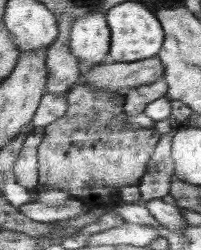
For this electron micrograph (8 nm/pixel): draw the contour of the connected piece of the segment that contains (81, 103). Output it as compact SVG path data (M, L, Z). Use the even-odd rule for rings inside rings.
M80 82L68 98L68 113L46 128L46 139L39 147L40 182L70 191L73 197L93 207L116 206L122 201L122 189L138 186L148 174L163 133L157 127L135 128L128 124L128 113L124 111L125 92L97 91ZM112 105L122 107L116 119L108 115Z

